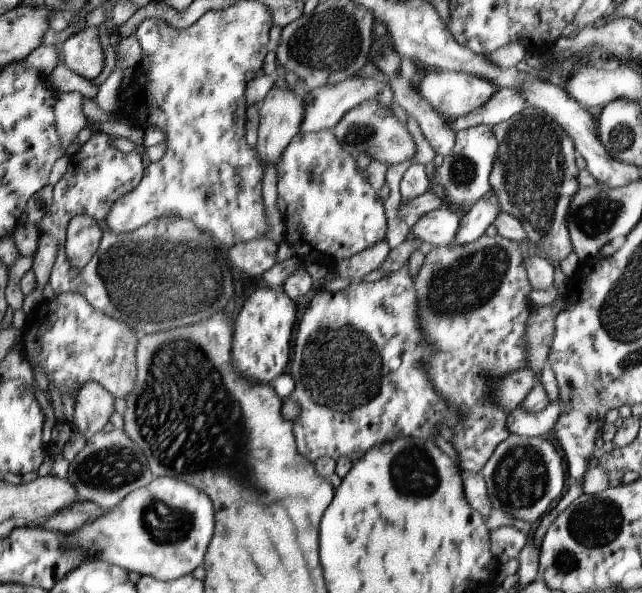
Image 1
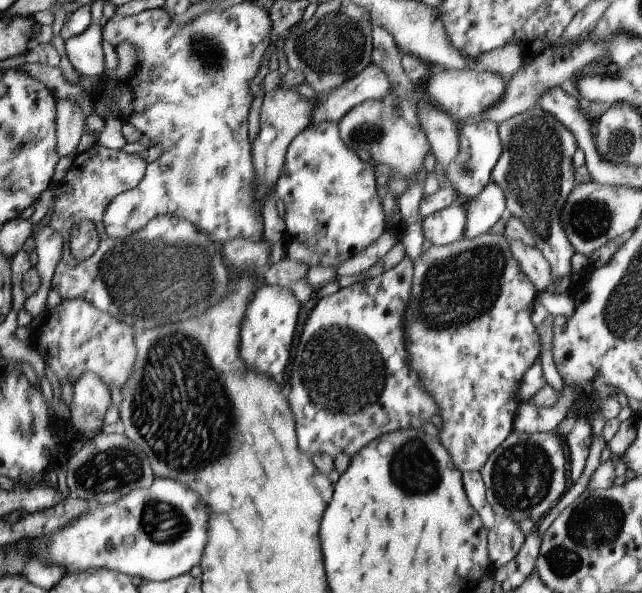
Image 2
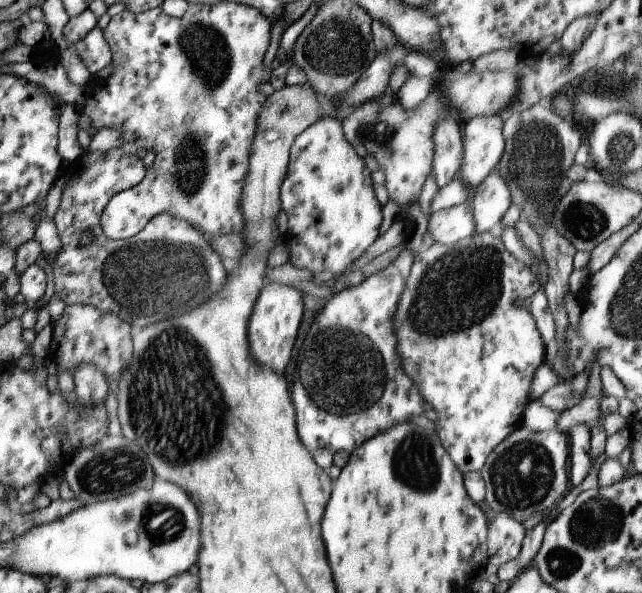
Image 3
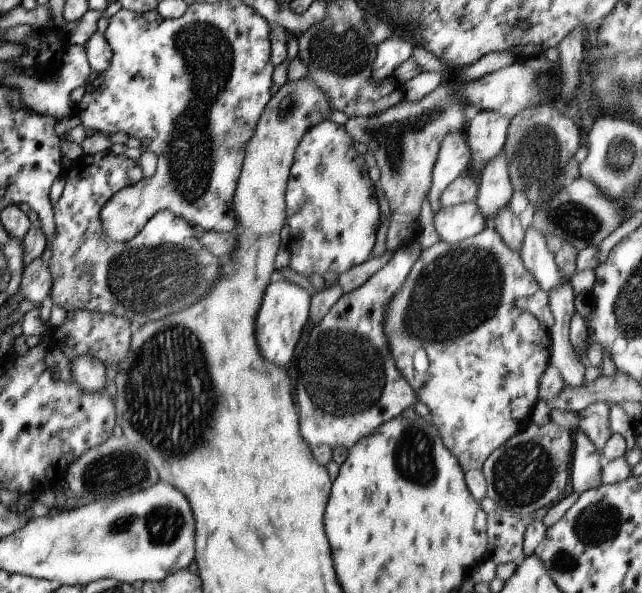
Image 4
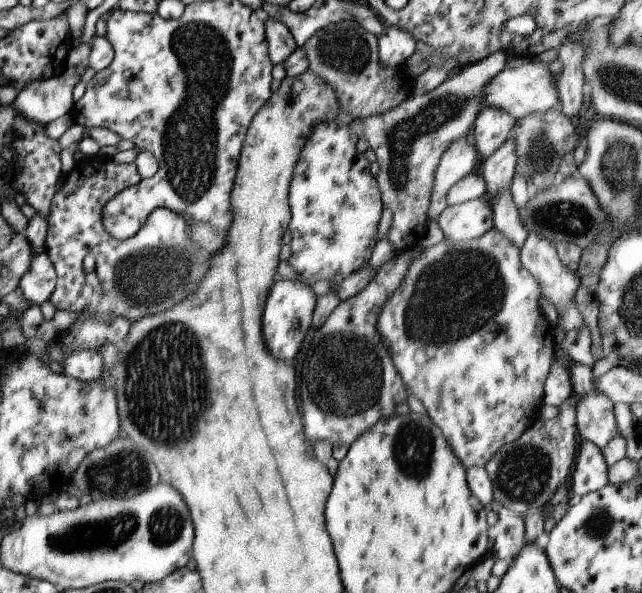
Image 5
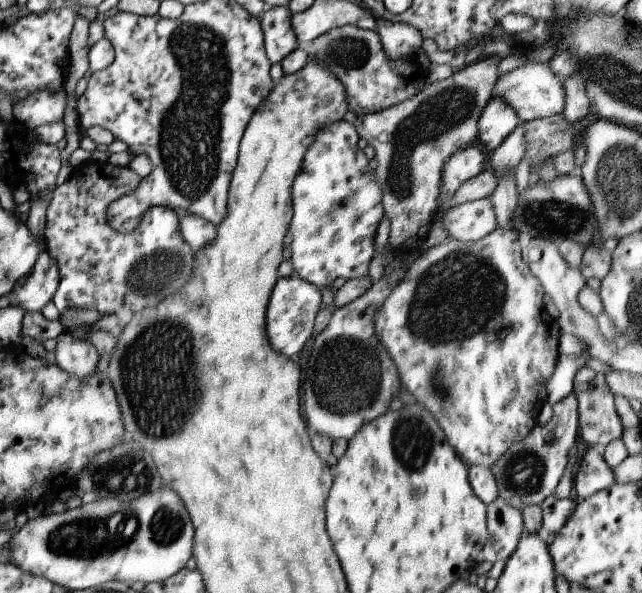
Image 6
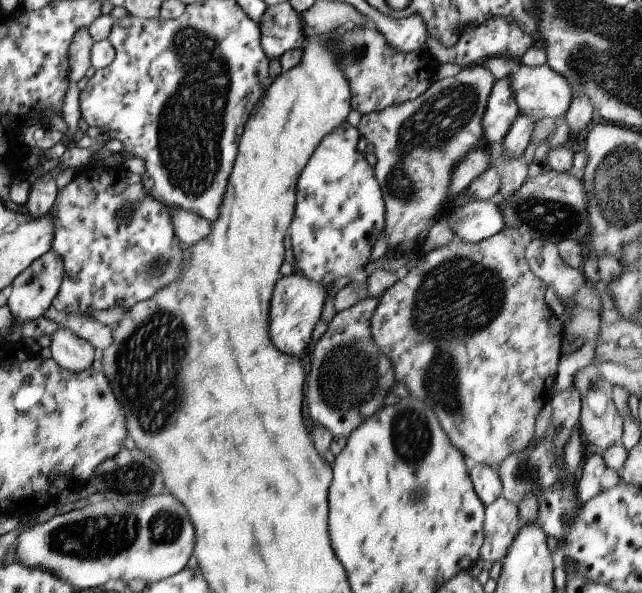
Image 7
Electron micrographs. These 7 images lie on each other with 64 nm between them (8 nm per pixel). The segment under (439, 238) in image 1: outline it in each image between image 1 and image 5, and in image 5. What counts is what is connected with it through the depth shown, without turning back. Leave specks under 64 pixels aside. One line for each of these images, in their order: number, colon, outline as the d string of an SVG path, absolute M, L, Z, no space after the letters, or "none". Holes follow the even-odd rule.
2: M455 200L451 206L423 218L423 238L433 246L449 246L463 238L465 230L465 204Z
3: M469 202L429 214L427 232L435 244L453 246L459 240L473 236L473 208Z
4: M475 202L441 208L431 218L433 218L435 230L439 232L441 242L447 242L447 244L457 244L461 240L473 238L479 232L483 232L487 226L483 222L483 216L479 214L479 208Z
5: M479 198L457 206L447 206L435 222L439 224L445 240L467 242L493 228L493 210L483 198Z

